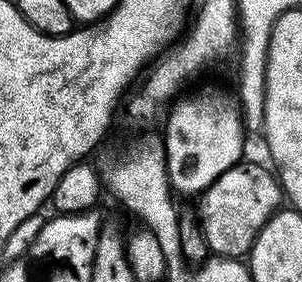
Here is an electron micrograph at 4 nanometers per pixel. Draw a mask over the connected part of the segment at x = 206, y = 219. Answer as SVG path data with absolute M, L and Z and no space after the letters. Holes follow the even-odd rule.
M263 164L233 165L201 193L197 207L199 224L205 234L208 253L216 257L243 258L250 253L261 230L280 211L285 198L279 177ZM271 171L271 172L270 172Z

